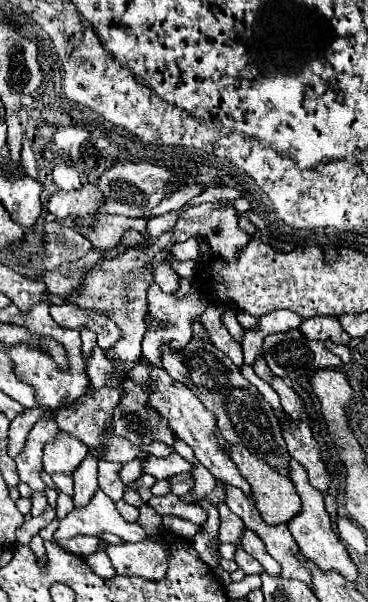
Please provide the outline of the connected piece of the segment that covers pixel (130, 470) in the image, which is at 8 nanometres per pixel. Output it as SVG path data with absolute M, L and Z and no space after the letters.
M135 458L133 462L121 466L121 470L119 470L119 480L121 480L123 484L131 484L135 478L139 478L139 474L141 474L139 462L141 462L141 458Z

